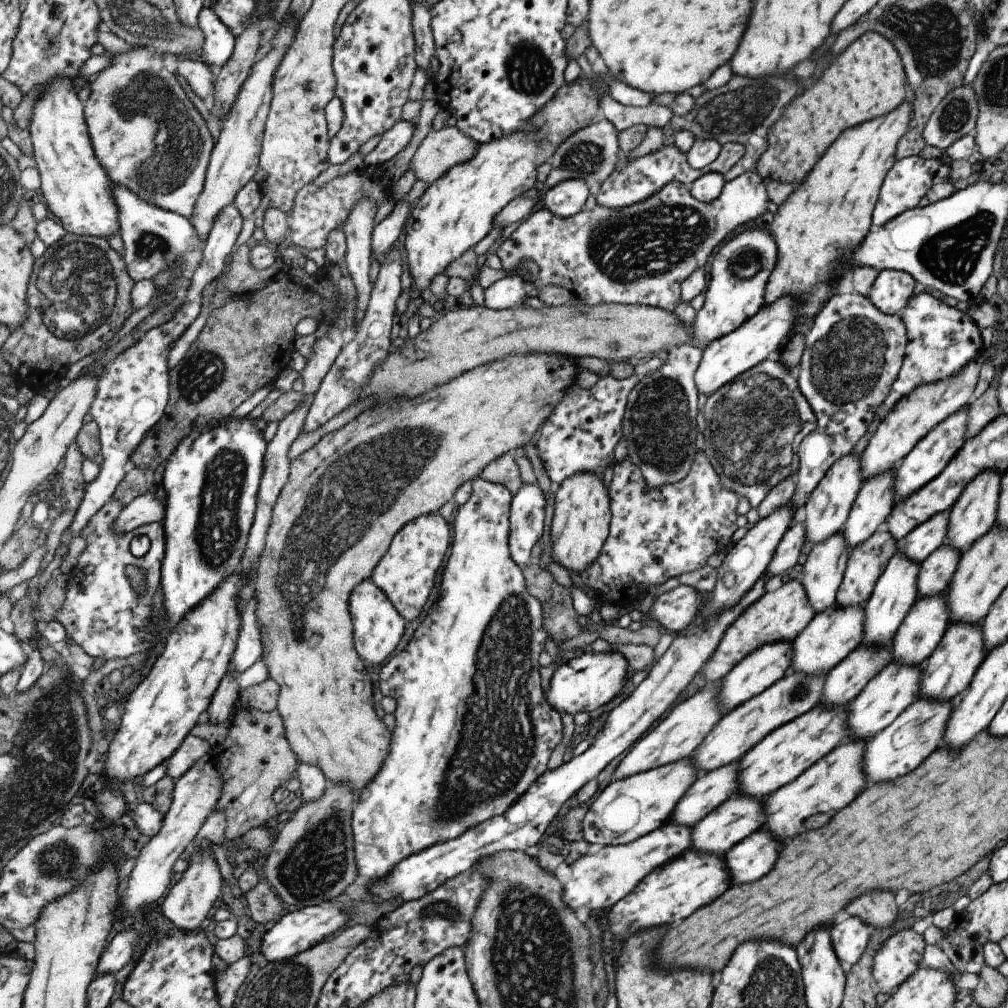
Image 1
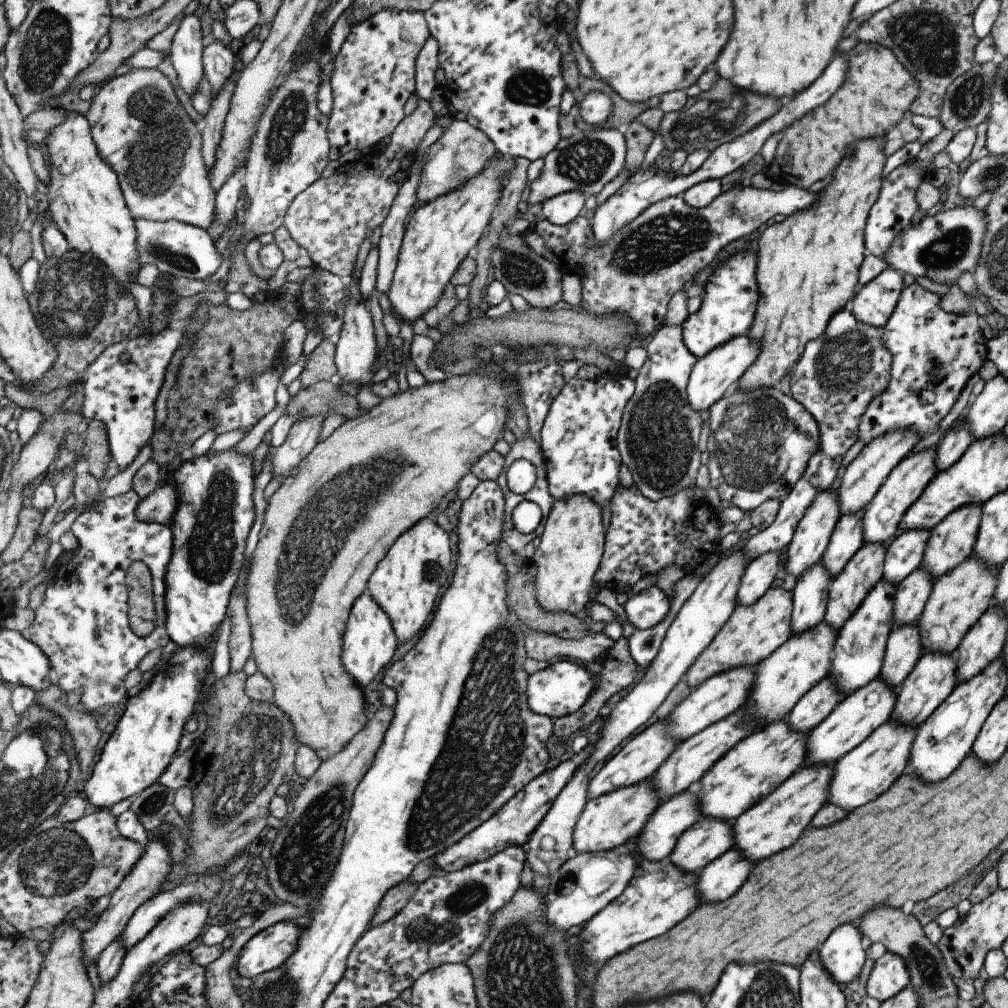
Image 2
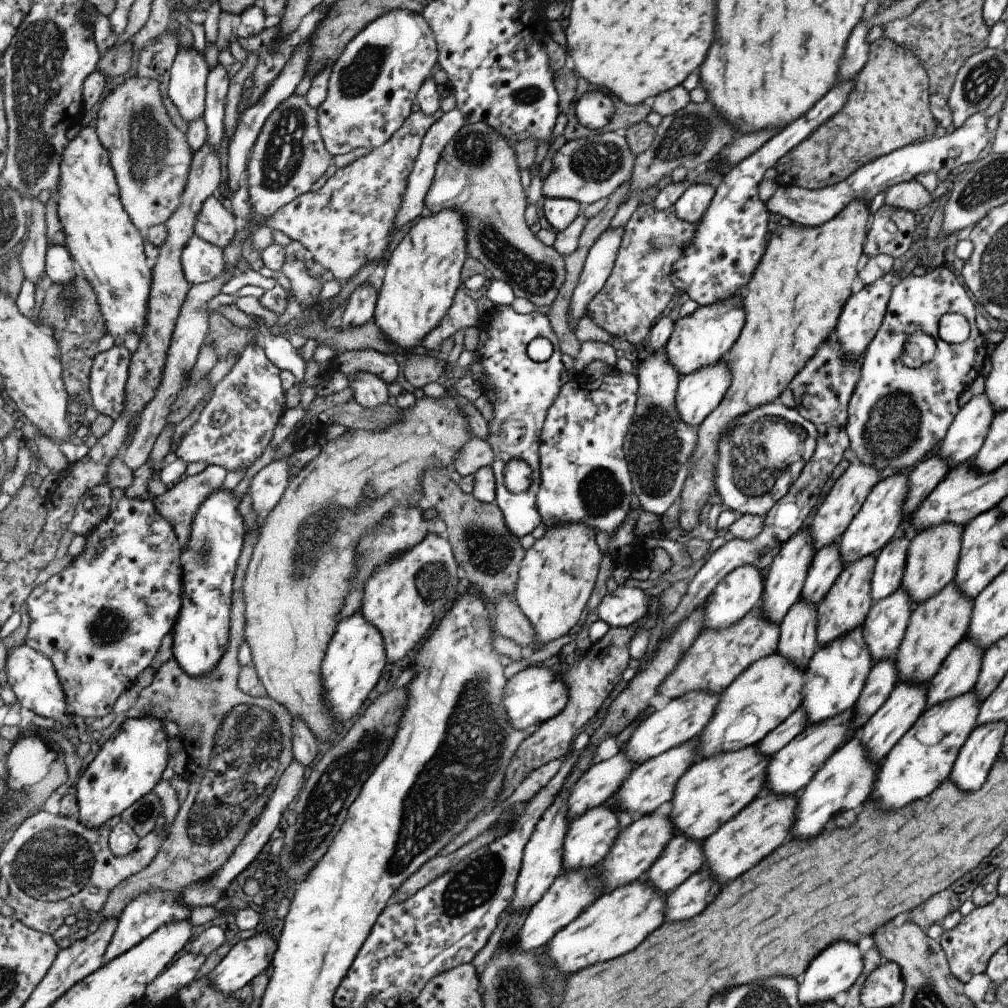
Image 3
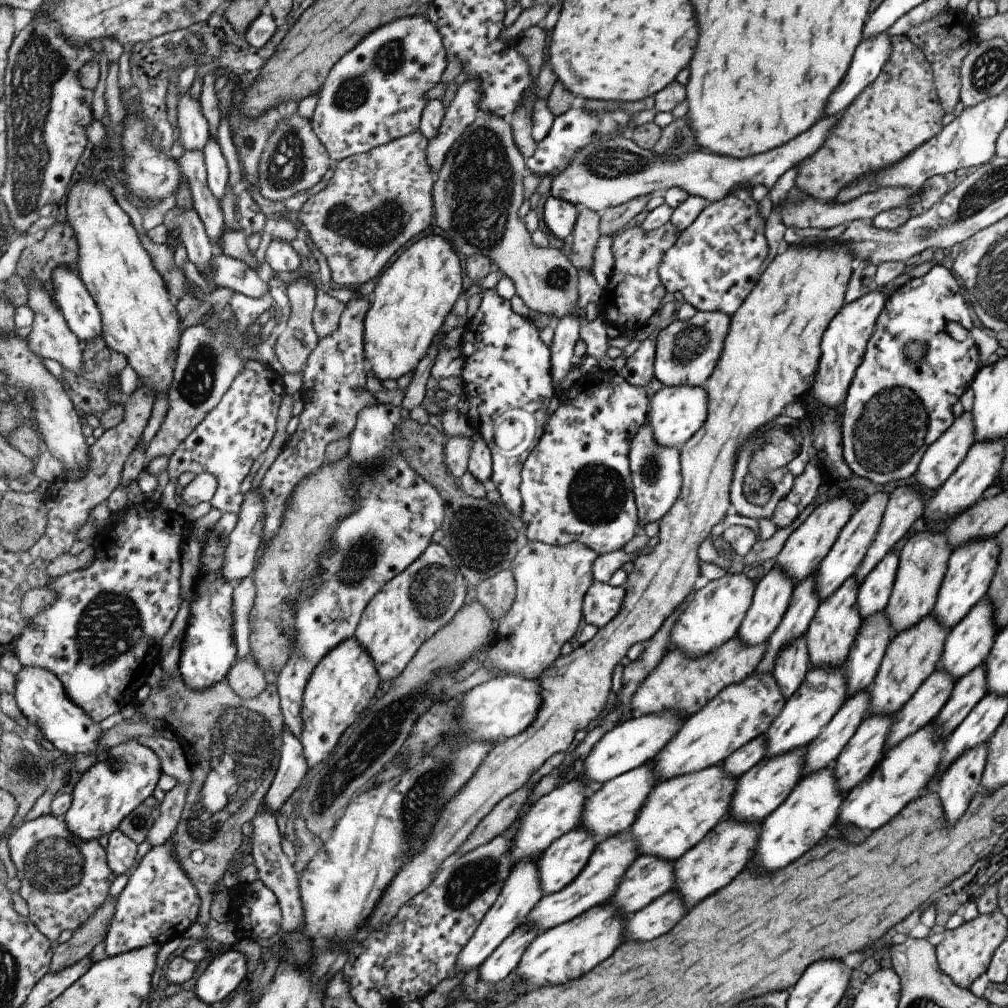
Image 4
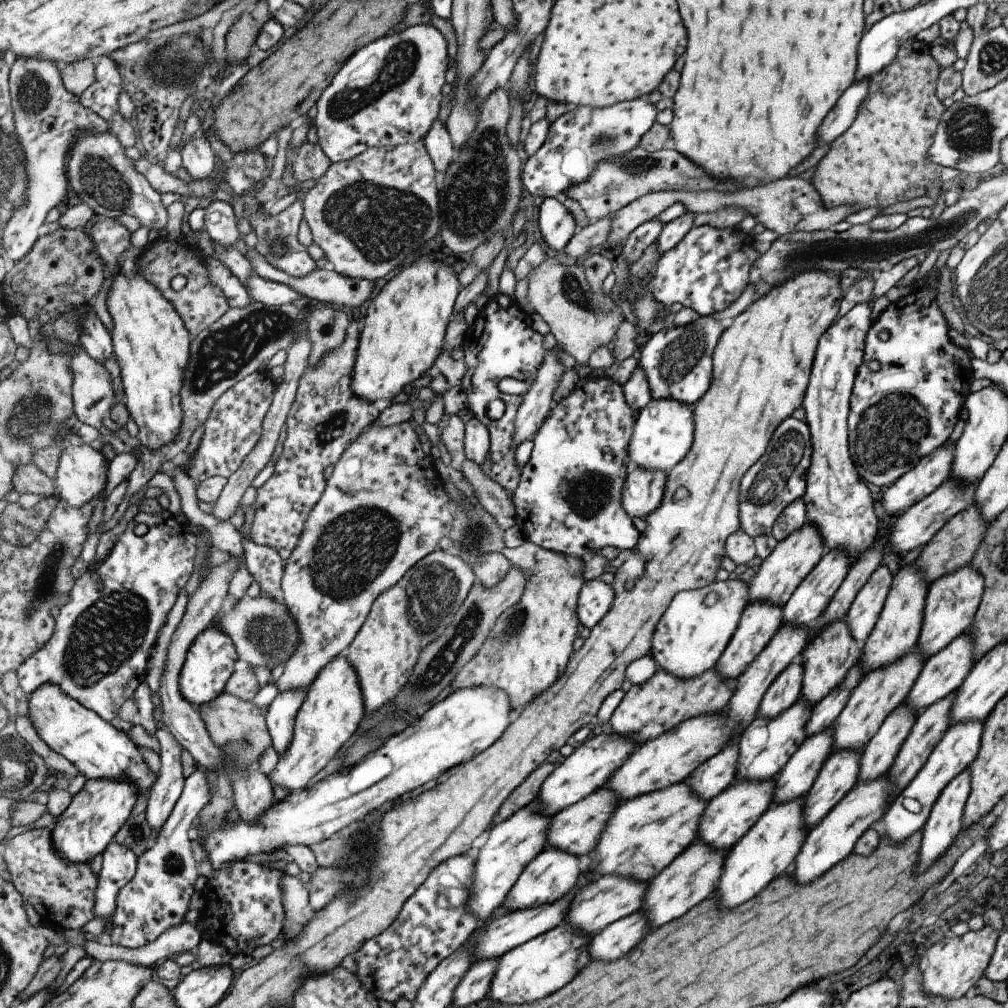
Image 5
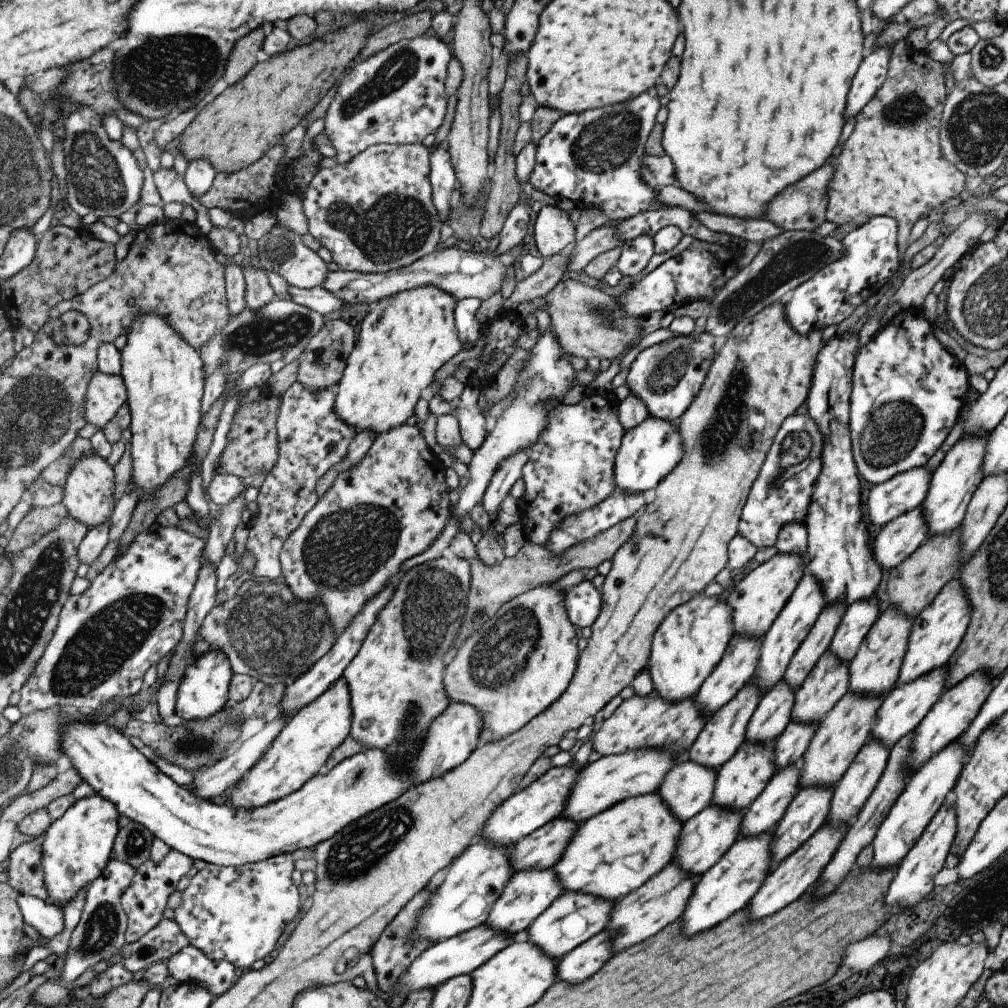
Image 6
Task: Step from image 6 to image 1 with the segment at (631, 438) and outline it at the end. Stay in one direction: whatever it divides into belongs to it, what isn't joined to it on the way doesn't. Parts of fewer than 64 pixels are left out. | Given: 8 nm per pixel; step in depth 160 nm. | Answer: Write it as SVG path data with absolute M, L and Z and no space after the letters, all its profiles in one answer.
M785 295L775 299L771 304L763 305L758 313L745 320L735 330L707 343L702 349L702 357L694 374L698 392L708 397L725 383L735 380L742 372L762 360L774 357L790 338L797 317L798 302L791 295Z

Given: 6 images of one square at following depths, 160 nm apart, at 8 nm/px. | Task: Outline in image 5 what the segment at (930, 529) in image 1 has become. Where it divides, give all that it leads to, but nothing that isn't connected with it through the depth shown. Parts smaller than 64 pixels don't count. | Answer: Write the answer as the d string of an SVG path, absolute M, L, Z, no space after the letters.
M879 564L857 591L844 616L854 641L864 641L869 636L881 612L892 578L887 567Z

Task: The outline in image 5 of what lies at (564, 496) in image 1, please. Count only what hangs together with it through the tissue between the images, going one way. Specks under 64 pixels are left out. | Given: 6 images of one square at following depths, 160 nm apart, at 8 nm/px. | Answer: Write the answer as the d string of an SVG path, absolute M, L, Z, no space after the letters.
M527 540L513 548L503 548L500 552L511 567L521 569L525 579L525 589L519 600L506 608L495 619L483 644L477 652L463 665L450 684L450 692L459 687L495 687L503 691L509 699L513 715L520 713L537 695L547 690L564 671L573 652L573 640L577 636L578 616L576 602L583 584L582 572L584 563L579 557L545 550Z

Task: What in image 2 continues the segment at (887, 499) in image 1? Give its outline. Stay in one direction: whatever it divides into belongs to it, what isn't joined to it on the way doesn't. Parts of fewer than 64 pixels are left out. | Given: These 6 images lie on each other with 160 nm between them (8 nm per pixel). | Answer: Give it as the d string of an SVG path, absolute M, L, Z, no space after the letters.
M864 508L854 513L841 515L832 530L829 542L820 560L827 572L834 576L841 572L845 563L864 543L862 533L862 516Z

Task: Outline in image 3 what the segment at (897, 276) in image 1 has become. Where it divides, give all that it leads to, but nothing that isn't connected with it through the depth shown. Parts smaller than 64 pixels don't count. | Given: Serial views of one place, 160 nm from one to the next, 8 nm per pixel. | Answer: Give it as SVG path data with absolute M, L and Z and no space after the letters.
M889 271L880 276L874 283L863 285L855 294L852 294L843 305L838 316L838 322L832 337L841 345L840 351L846 359L854 359L864 352L869 341L875 336L875 332L881 326L886 306L893 288L893 272Z

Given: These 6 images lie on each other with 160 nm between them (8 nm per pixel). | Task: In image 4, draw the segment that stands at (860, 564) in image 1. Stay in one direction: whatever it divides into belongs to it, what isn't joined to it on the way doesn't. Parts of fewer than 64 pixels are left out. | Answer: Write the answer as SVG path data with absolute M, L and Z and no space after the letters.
M851 575L817 605L815 614L804 632L808 659L810 660L809 666L824 667L829 665L836 667L844 664L850 644L853 642L862 621L856 605L858 588L859 584L856 578Z

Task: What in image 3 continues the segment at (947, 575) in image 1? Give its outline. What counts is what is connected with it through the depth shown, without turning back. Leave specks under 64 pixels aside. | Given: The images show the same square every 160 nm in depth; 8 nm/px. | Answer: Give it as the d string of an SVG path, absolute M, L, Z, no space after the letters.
M897 587L891 594L873 603L862 622L864 641L873 662L896 656L915 606L903 587Z

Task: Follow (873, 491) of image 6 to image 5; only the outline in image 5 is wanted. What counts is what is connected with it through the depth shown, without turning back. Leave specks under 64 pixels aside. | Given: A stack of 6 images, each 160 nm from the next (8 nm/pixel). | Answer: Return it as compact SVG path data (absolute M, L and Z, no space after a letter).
M943 443L928 455L922 456L904 475L901 475L881 496L882 508L888 516L896 517L912 504L931 494L950 477L954 453L953 443Z

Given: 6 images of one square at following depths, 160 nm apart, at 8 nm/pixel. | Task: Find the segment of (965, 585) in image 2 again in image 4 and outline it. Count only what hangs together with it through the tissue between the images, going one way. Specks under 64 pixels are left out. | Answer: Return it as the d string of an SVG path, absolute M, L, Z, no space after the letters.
M932 610L923 619L904 631L893 634L881 659L877 674L867 686L870 703L867 715L888 715L896 713L909 700L909 697L921 686L921 683L937 668L943 643L950 628L934 618Z

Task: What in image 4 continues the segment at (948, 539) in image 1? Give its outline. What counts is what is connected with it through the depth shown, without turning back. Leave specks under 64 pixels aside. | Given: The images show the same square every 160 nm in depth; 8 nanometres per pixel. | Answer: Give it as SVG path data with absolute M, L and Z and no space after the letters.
M921 531L911 536L898 554L894 583L883 612L893 633L904 631L919 622L932 610L942 578L944 577L952 548L943 532Z

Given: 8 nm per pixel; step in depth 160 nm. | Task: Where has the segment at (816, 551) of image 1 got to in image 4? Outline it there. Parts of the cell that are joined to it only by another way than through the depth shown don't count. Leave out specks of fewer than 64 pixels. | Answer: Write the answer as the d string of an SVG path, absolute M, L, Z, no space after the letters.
M804 634L785 643L778 650L770 672L785 698L789 698L801 684L809 669L809 662Z

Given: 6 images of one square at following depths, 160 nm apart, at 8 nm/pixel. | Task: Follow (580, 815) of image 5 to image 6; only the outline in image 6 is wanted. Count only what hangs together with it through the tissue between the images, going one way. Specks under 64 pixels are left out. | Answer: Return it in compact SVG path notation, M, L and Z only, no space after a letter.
M559 815L520 838L510 852L510 865L514 872L551 869L561 858L580 824Z

